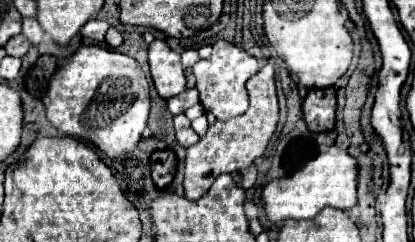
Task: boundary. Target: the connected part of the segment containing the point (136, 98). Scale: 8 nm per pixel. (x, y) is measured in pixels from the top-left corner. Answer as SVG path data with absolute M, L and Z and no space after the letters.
M80 47L50 79L44 97L48 121L64 135L98 147L106 157L118 159L136 149L148 121L150 93L140 63L104 47Z

